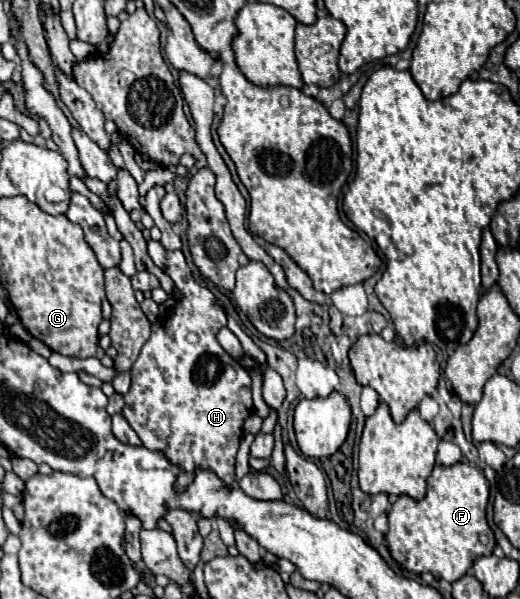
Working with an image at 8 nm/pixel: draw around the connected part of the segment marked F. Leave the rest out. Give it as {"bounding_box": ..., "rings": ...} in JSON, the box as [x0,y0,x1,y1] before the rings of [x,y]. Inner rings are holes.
{"bounding_box":[386,462,496,582],"rings":[[[458,462],[454,466],[436,466],[428,478],[428,492],[422,500],[400,496],[390,512],[390,530],[386,534],[392,560],[406,572],[430,572],[434,578],[456,582],[480,556],[490,556],[496,540],[486,522],[488,482],[476,466]]]}

